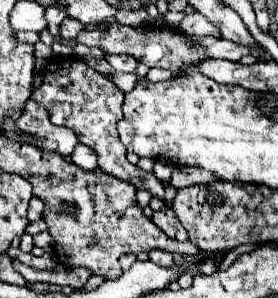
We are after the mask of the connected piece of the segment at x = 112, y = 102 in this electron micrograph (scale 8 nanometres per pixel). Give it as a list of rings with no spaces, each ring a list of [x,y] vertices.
[[[77,57],[67,59],[53,59],[43,75],[43,83],[33,89],[31,97],[37,103],[43,103],[45,109],[51,115],[53,125],[65,125],[75,131],[79,143],[91,147],[99,159],[99,167],[105,167],[105,173],[115,175],[119,179],[125,179],[137,187],[137,179],[133,175],[145,175],[145,183],[141,183],[141,189],[147,189],[155,197],[163,199],[163,185],[153,173],[141,171],[137,165],[127,163],[127,150],[119,141],[117,135],[117,121],[123,117],[121,105],[123,105],[123,91],[117,89],[113,81],[109,81],[105,75],[89,67],[87,63],[79,61]]]

